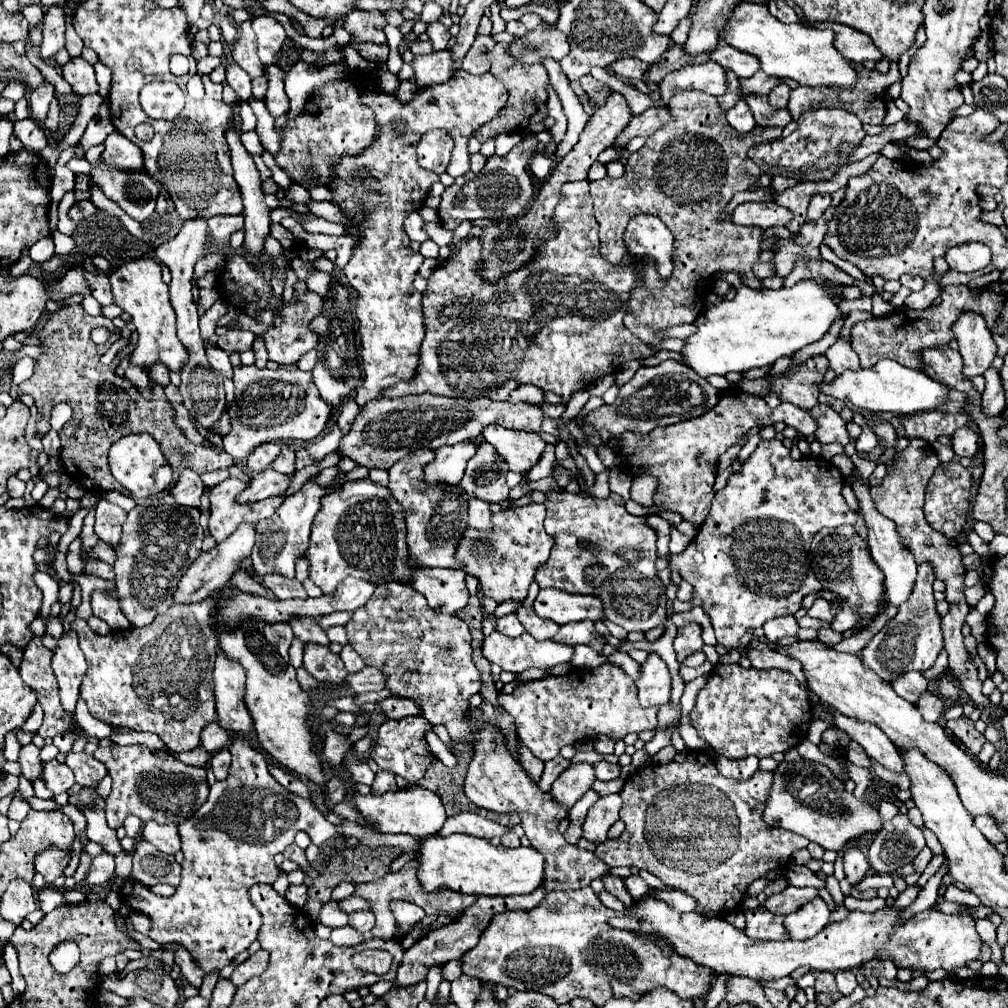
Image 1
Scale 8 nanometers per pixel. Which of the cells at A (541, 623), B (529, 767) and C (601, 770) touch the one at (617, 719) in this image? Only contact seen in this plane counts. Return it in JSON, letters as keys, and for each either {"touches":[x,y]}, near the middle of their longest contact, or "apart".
{"A":"apart","B":{"touches":[532,753]},"C":"apart"}

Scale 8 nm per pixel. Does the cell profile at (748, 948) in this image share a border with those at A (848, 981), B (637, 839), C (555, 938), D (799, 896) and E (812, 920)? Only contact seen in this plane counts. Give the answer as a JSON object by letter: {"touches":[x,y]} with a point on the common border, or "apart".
{"A":{"touches":[845,970]},"B":{"touches":[706,915]},"C":{"touches":[657,937]},"D":"apart","E":{"touches":[810,937]}}

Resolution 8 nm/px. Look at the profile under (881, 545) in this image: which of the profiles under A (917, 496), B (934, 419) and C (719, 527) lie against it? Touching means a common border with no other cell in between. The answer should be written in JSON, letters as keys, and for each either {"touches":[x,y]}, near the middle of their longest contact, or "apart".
{"A":{"touches":[895,526]},"B":"apart","C":{"touches":[865,525]}}

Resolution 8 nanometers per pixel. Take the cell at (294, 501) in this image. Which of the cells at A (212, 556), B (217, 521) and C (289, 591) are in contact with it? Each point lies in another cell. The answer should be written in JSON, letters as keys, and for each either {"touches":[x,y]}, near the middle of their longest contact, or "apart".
{"A":{"touches":[254,540]},"B":{"touches":[272,513]},"C":{"touches":[277,574]}}

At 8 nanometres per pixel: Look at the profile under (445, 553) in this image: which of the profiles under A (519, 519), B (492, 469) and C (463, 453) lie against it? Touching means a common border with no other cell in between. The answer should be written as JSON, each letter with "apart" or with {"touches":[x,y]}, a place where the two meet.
{"A":{"touches":[457,548]},"B":{"touches":[463,490]},"C":{"touches":[436,481]}}

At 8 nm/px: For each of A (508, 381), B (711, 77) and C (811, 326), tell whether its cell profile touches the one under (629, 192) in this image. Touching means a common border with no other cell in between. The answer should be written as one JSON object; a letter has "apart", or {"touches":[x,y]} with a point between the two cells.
{"A":{"touches":[621,267]},"B":{"touches":[692,90]},"C":{"touches":[751,287]}}

